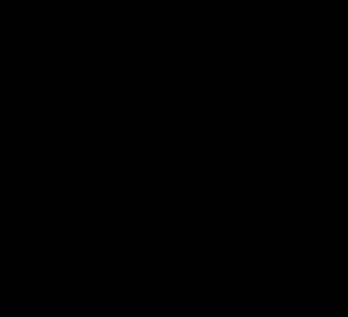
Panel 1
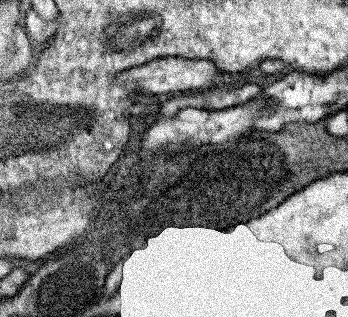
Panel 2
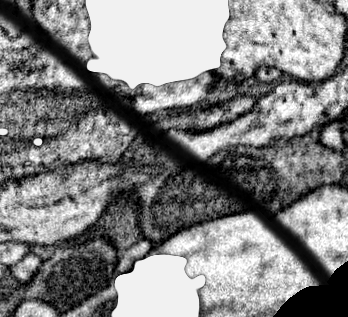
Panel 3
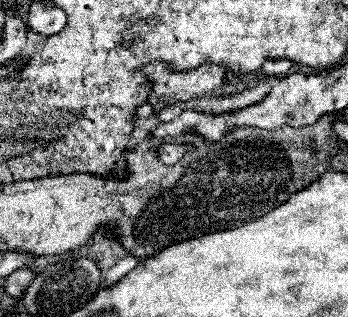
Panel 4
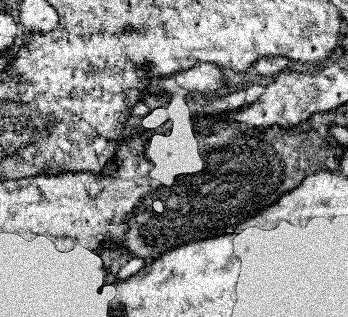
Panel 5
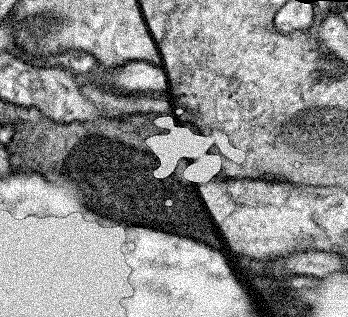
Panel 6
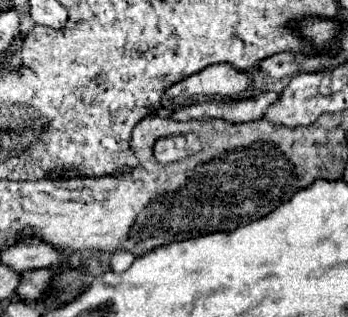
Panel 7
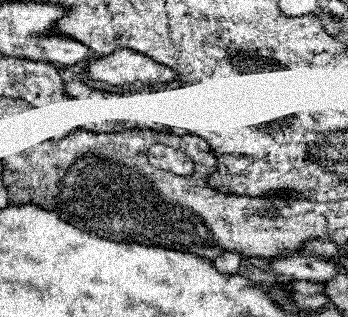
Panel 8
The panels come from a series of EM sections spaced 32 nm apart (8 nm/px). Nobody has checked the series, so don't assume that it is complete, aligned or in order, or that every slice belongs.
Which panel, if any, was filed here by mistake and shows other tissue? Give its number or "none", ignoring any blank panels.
none

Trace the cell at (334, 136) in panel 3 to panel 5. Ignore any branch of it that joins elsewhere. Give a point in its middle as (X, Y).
(343, 137)

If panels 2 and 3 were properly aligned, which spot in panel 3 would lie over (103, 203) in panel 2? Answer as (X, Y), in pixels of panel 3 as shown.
(116, 186)

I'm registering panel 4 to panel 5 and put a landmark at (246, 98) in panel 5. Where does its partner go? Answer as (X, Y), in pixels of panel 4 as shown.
(255, 99)

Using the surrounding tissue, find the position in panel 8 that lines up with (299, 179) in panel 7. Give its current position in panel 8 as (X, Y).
(50, 200)

